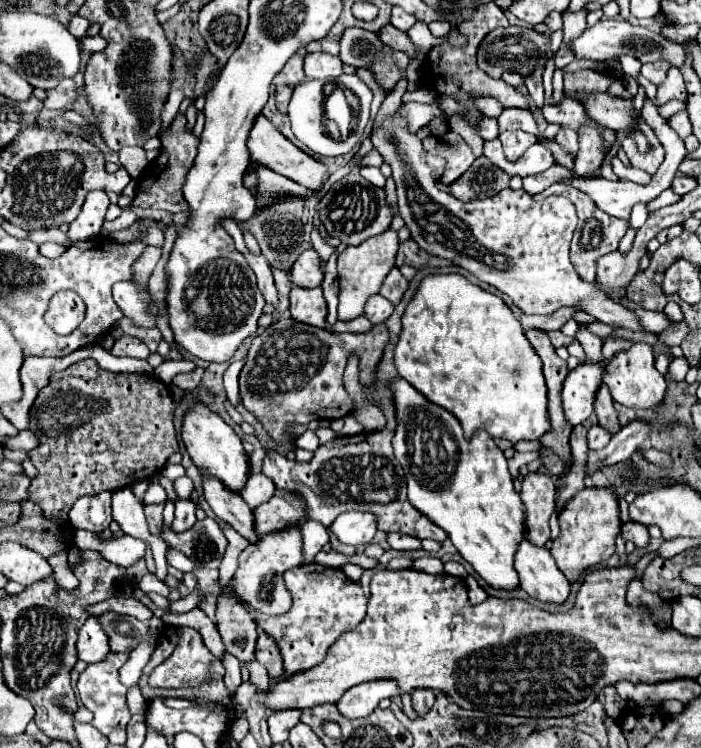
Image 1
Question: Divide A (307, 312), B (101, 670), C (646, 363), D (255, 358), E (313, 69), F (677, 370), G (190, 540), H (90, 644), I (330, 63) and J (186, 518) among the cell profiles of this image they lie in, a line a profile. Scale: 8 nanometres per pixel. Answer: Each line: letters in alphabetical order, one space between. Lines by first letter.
A
B
C
D
E I
F
G
H
J

